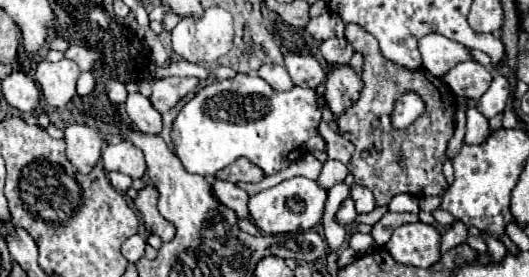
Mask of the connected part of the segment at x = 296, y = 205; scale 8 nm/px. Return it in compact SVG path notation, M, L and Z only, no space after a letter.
M297 176L283 180L281 184L259 192L249 198L249 214L255 222L255 226L267 234L287 234L287 232L299 232L299 230L309 230L313 228L321 216L323 216L323 206L327 200L327 192L317 186L315 180Z

